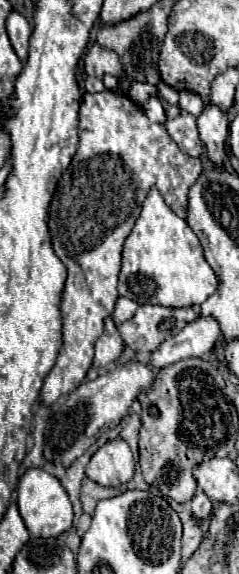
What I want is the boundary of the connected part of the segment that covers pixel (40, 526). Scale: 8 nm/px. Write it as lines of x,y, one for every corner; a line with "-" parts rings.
28,468
20,478
18,478
18,486
16,486
16,494
18,494
18,510
20,516
24,518
24,524
28,526
28,532
38,536
38,538
56,538
62,532
70,530
72,526
72,504
68,500
66,490
62,488
62,484
58,482
56,476
44,472
42,468

